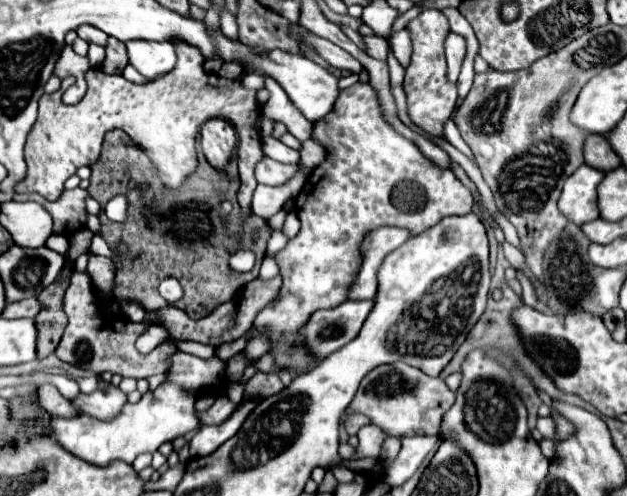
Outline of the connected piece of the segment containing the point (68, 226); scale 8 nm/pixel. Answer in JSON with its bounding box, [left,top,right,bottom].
[29,187,87,236]

